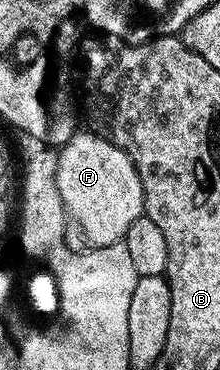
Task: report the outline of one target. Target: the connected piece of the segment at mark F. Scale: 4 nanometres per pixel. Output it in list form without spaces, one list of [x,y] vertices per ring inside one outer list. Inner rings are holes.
[[[84,130],[74,133],[68,141],[60,144],[59,150],[56,152],[55,185],[66,218],[63,239],[71,251],[103,249],[107,245],[122,242],[127,229],[145,213],[143,187],[137,170],[125,151],[114,147],[108,138],[102,137],[92,130]]]

